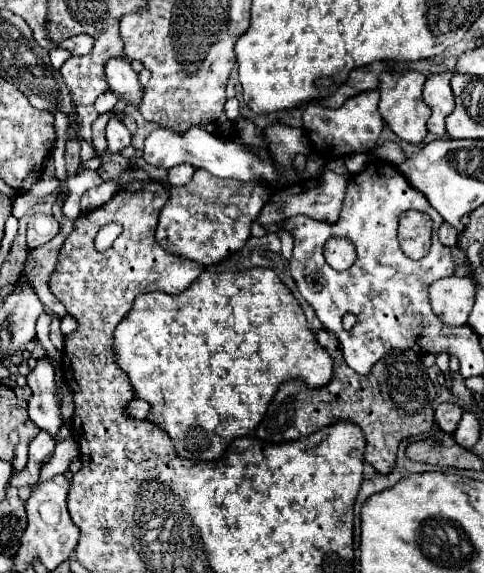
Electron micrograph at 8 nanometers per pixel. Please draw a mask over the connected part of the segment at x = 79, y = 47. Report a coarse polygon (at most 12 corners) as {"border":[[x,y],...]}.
{"border":[[75,35],[59,43],[73,55],[85,55],[93,47],[93,37]]}

